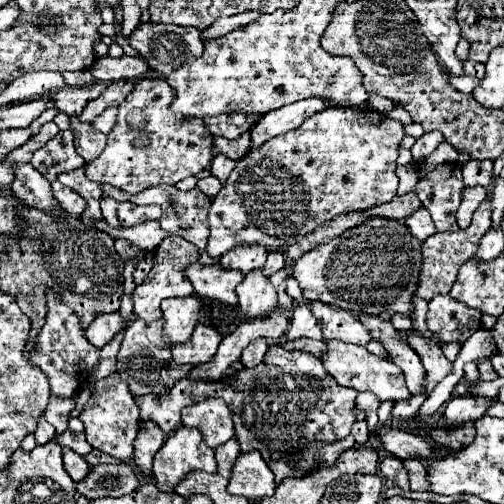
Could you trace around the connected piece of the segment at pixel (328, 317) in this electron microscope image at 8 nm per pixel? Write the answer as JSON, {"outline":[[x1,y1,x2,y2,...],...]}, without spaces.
{"outline":[[313,302,313,314,323,326,323,338,337,338,343,342,367,346,371,342,369,330,347,310,323,304,323,302]]}

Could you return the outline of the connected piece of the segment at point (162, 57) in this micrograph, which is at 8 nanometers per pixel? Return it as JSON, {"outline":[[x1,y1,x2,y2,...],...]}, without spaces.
{"outline":[[151,22,139,24,129,36,129,44,133,50,141,54,141,58,149,64,149,68,161,76,171,74,171,70,179,68,185,60,199,58,203,54,201,32,197,28,183,28,175,24,151,24]]}

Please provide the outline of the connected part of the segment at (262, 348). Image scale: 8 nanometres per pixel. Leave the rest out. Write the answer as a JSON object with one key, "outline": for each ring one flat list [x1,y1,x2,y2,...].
{"outline":[[257,338,255,342,251,342,243,354,241,354,241,364,245,368,251,368,251,366,257,366,259,362,263,362,263,356,267,352,267,340,265,338]]}

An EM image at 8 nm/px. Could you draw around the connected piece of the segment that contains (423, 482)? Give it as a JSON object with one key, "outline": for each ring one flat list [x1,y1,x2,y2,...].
{"outline":[[407,458,403,460,405,468,409,472,409,482,411,482,411,490,429,490,429,482,427,482,427,470,423,466,421,460,417,458]]}

